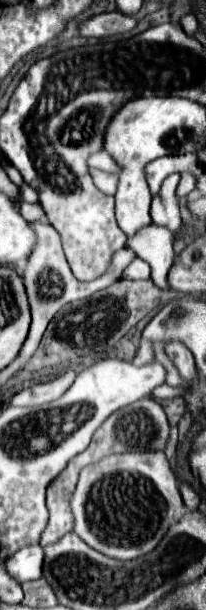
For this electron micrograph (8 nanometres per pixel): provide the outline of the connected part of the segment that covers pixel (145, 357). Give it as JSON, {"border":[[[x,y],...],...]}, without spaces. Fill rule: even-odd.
{"border":[[[141,341],[133,363],[135,363],[135,365],[145,365],[145,363],[151,363],[153,359],[155,359],[155,357],[153,357],[153,345],[151,345],[149,341]]]}

